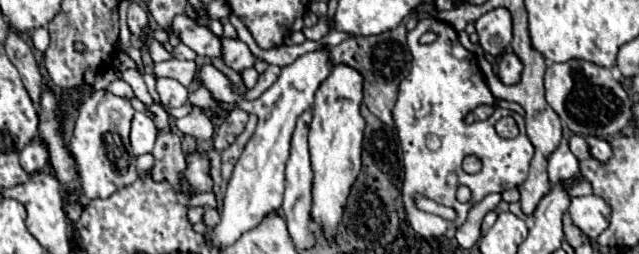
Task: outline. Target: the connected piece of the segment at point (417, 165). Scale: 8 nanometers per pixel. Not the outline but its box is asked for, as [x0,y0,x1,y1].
[393,16,533,236]

